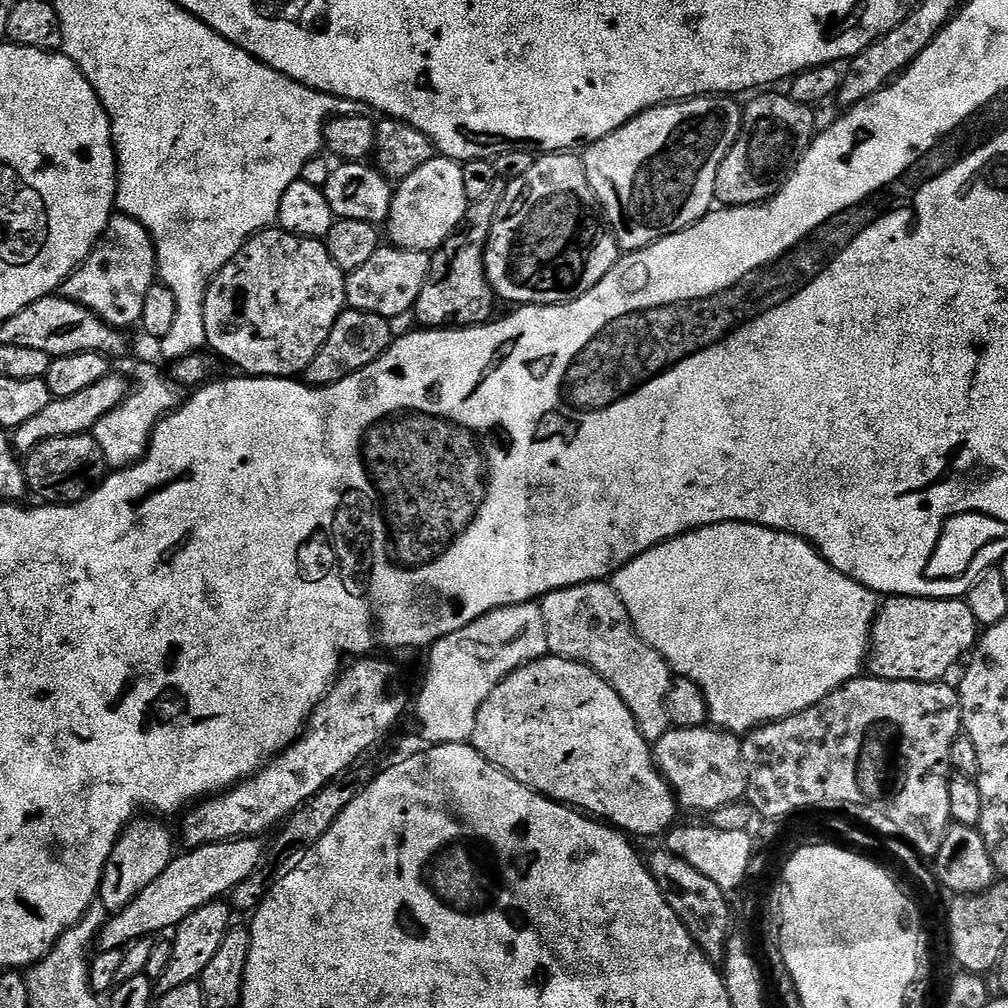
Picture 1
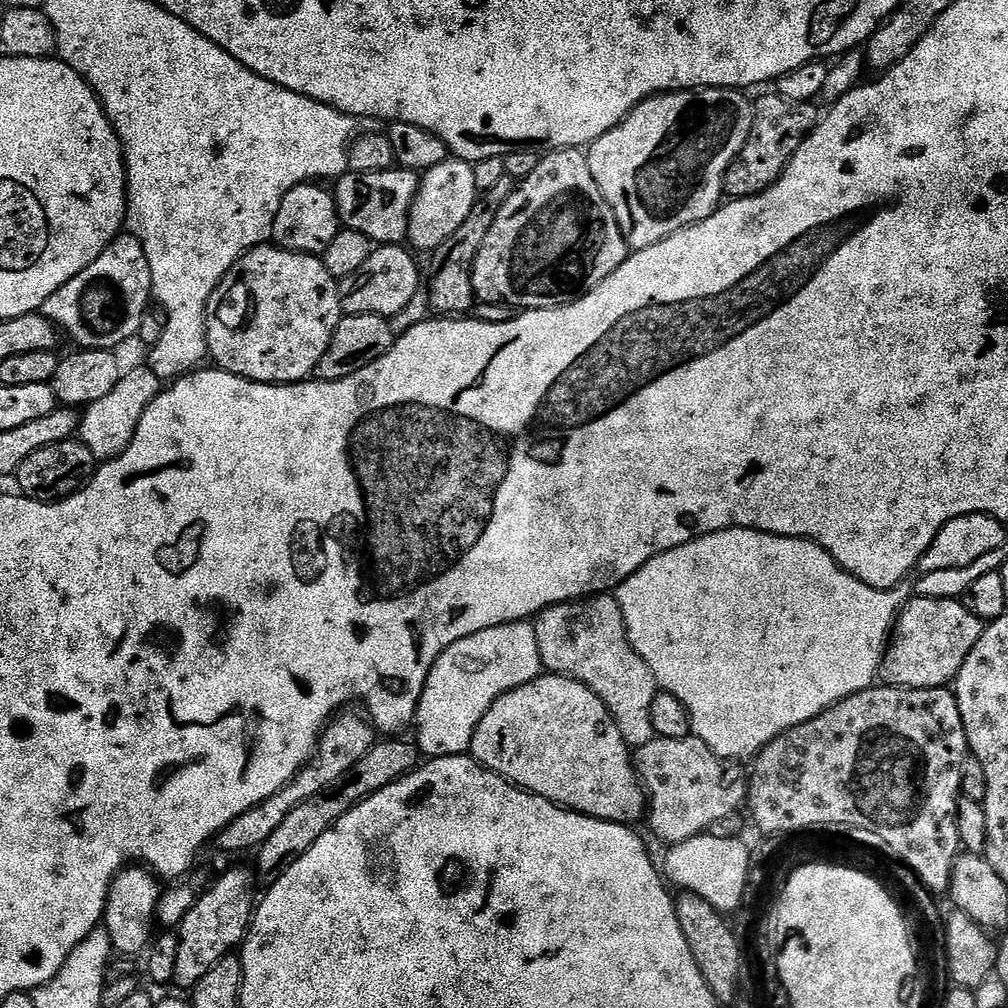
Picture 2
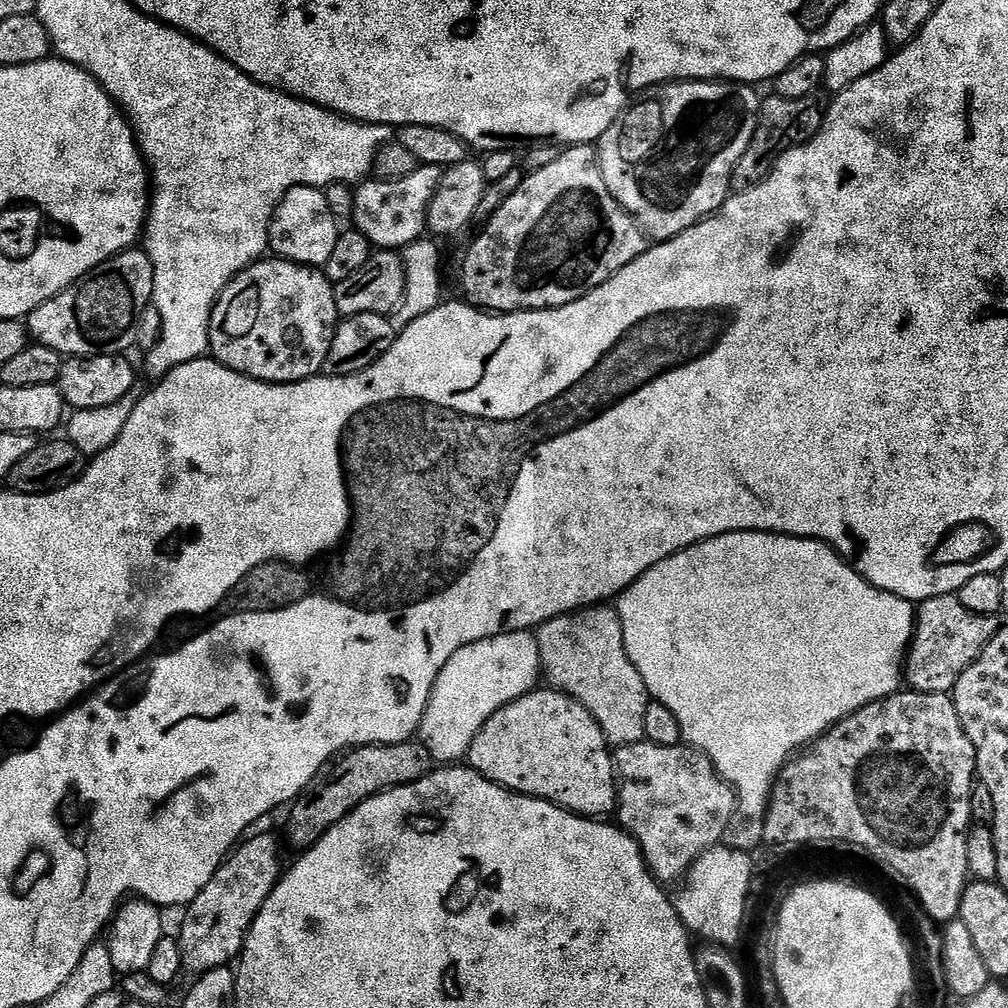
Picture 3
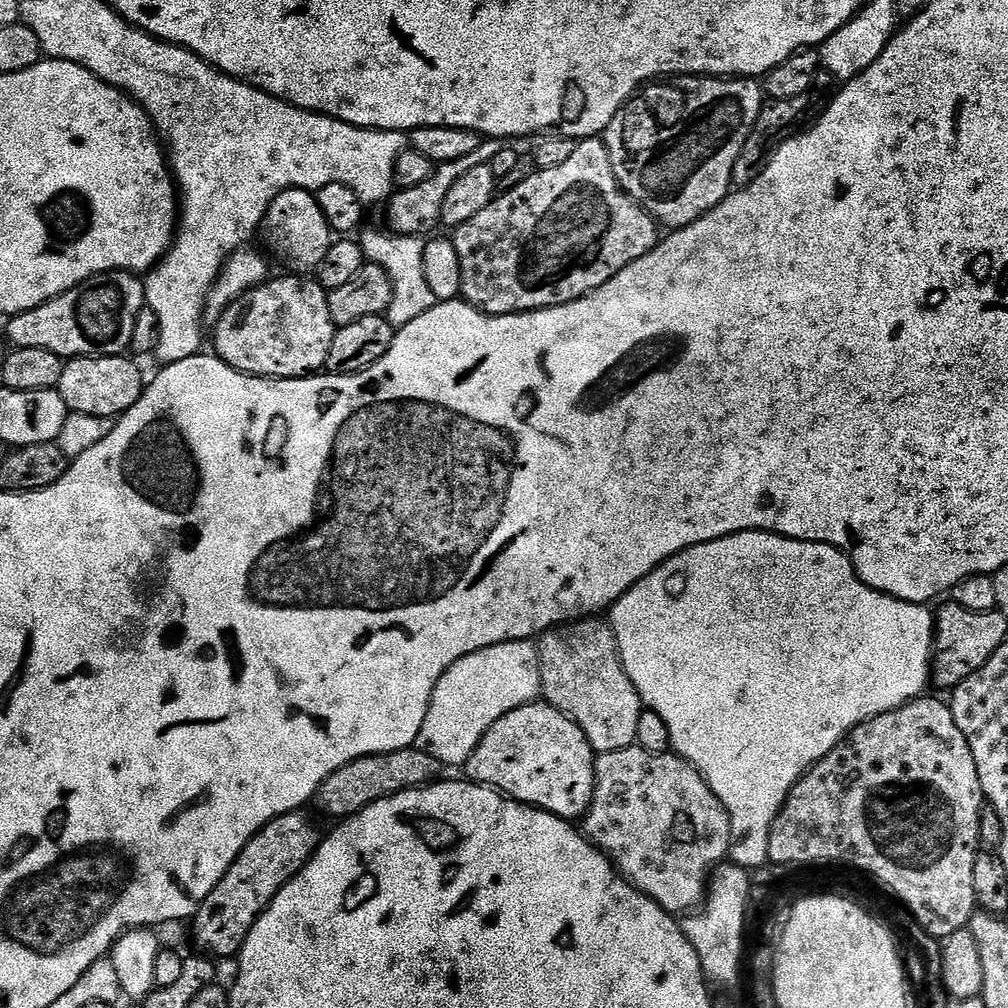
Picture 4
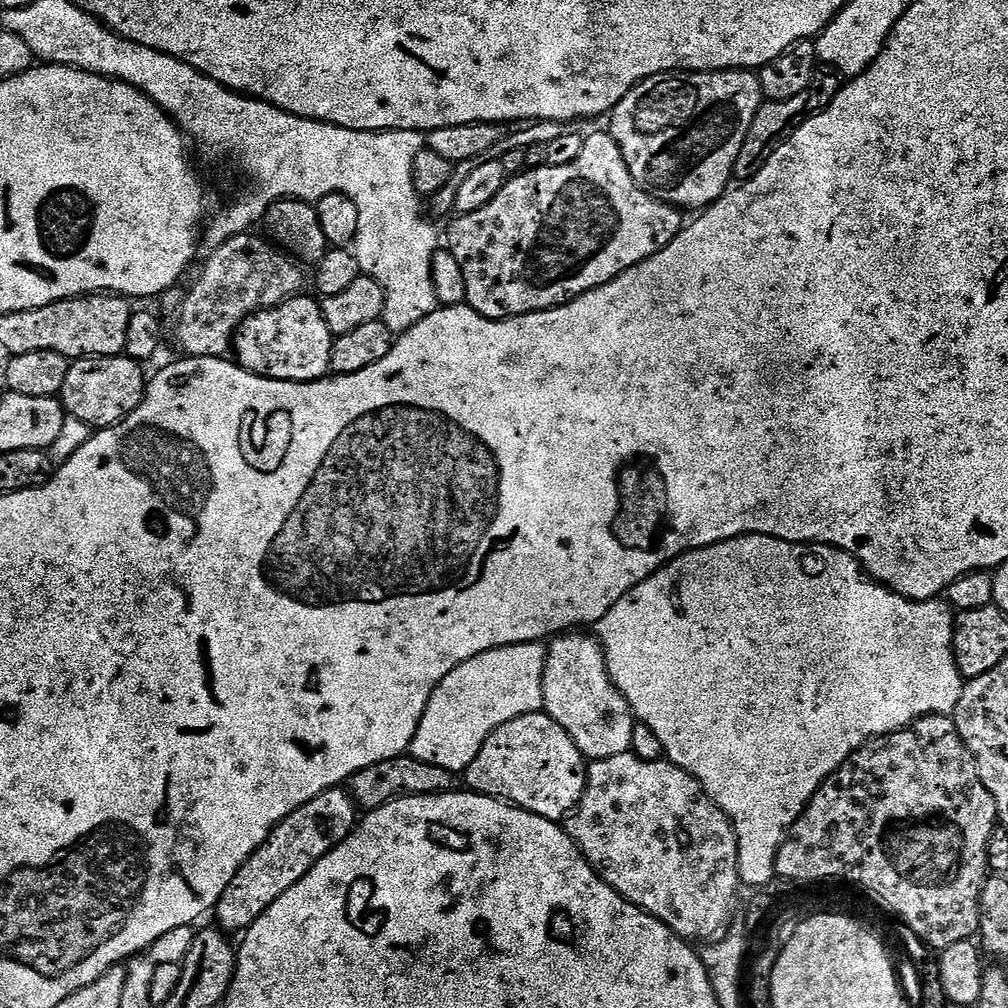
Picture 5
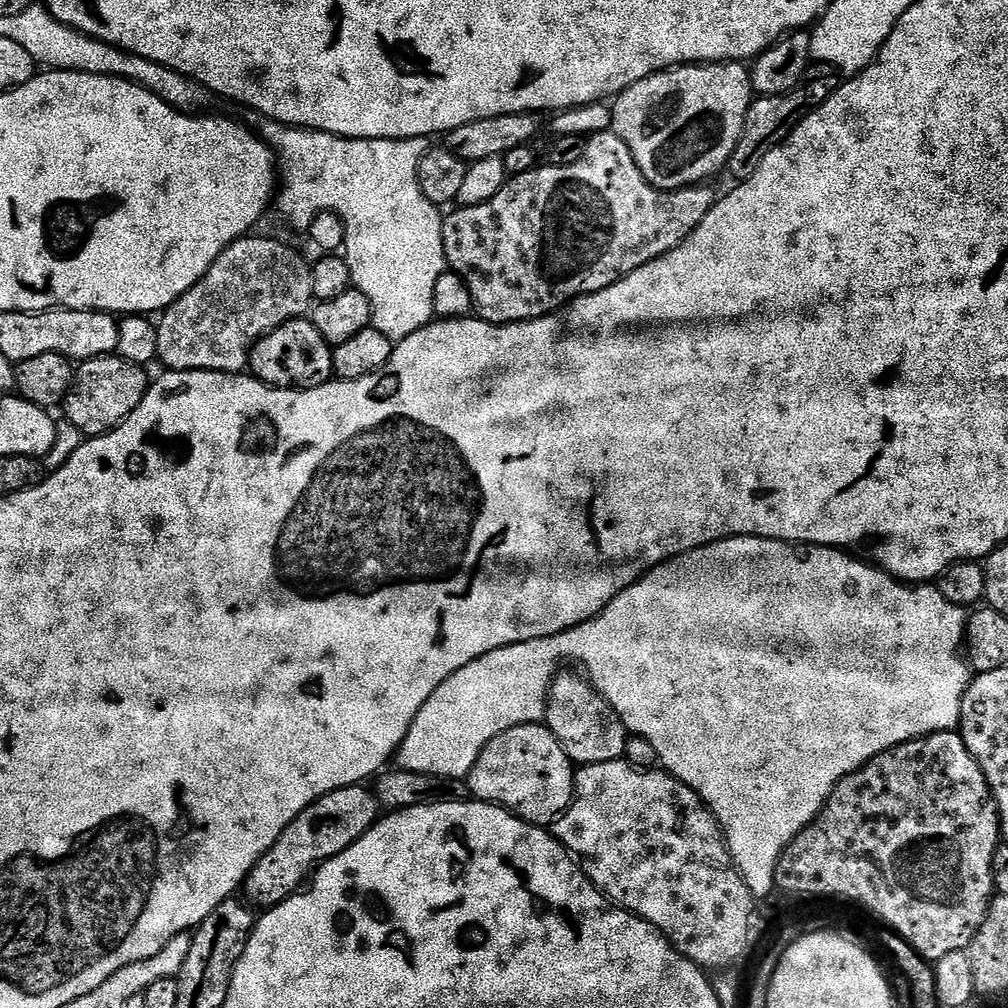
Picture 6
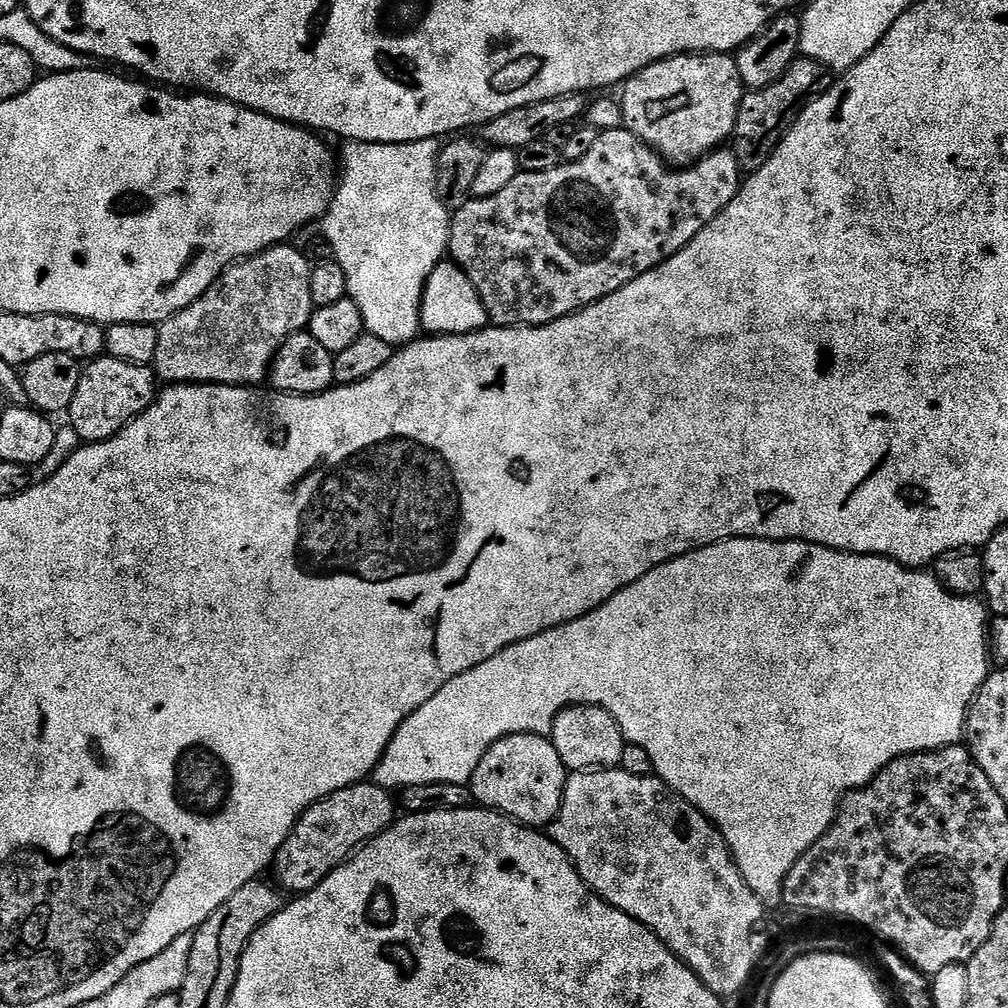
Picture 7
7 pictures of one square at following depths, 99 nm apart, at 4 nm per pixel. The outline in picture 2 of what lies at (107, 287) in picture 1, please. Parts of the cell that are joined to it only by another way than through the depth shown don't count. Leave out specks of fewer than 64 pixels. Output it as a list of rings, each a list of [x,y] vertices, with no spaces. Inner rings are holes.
[[[121,234],[110,242],[110,246],[106,246],[106,250],[102,250],[94,262],[90,262],[90,266],[86,266],[86,270],[82,270],[82,274],[70,278],[66,286],[46,298],[42,315],[81,349],[116,350],[119,344],[139,337],[142,318],[150,311],[152,299],[150,262],[146,262],[146,250],[142,250],[142,242],[138,242],[138,238]]]

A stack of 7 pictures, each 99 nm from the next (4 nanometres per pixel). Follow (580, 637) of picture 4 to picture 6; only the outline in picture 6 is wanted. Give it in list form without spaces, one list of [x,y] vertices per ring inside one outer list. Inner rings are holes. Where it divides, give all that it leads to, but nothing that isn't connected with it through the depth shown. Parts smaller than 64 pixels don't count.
[[[564,670],[557,675],[548,689],[548,711],[546,723],[548,729],[558,738],[562,750],[573,762],[573,765],[583,766],[619,760],[626,750],[626,742],[630,735],[622,718],[598,694],[598,690],[579,671]]]

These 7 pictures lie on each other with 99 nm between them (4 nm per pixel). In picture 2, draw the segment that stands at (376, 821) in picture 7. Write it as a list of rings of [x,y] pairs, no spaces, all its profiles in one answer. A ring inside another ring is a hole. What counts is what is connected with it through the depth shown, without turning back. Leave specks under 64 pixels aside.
[[[251,867],[248,868],[232,868],[222,873],[209,886],[208,892],[201,891],[197,895],[196,904],[179,924],[180,945],[175,987],[185,990],[195,988],[202,978],[206,978],[206,974],[210,974],[210,970],[214,970],[214,966],[218,966],[218,962],[222,962],[222,958],[233,955],[243,945],[254,911],[251,888],[254,872]]]

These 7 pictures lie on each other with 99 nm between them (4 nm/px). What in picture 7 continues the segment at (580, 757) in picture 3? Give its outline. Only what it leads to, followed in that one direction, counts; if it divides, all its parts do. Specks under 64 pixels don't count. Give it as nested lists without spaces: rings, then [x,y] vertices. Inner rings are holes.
[[[529,732],[503,736],[485,750],[482,762],[478,762],[474,770],[470,781],[472,799],[479,807],[486,808],[489,812],[498,812],[501,816],[508,816],[517,824],[548,826],[558,814],[569,775],[569,769],[565,768],[562,758],[558,758],[558,750],[554,750],[549,737],[535,736]]]

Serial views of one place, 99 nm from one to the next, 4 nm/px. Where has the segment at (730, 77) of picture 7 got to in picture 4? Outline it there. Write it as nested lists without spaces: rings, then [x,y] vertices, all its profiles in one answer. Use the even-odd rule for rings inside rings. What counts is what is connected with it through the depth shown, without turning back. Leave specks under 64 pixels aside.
[[[677,76],[665,79],[663,82],[652,82],[640,89],[632,99],[626,101],[614,114],[610,126],[602,133],[602,139],[606,150],[610,154],[610,166],[614,166],[614,174],[623,190],[631,200],[635,200],[652,215],[652,219],[665,224],[665,229],[675,230],[684,228],[688,224],[706,215],[711,208],[717,208],[723,202],[724,197],[729,195],[733,187],[732,171],[734,162],[738,162],[738,154],[742,154],[742,146],[746,146],[746,138],[752,133],[752,127],[758,122],[758,114],[766,97],[761,85],[752,78],[705,78],[702,76]]]

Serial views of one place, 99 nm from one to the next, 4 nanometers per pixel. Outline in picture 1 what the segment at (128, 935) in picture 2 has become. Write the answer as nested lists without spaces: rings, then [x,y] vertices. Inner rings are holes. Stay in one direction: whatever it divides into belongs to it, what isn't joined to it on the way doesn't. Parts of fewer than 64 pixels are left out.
[[[160,818],[140,819],[133,819],[124,829],[104,867],[104,878],[100,881],[98,900],[110,914],[118,913],[136,901],[139,895],[158,878],[158,874],[168,869],[174,859],[172,832],[164,825],[167,823]]]

